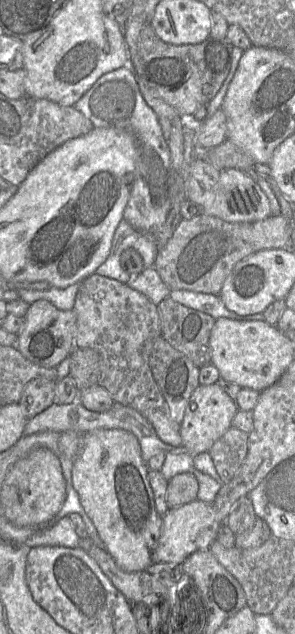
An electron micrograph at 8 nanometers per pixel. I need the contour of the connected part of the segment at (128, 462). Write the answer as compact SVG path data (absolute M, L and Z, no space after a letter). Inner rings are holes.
M96 429L85 433L81 450L73 464L72 486L78 493L80 504L92 520L104 549L125 572L145 571L148 568L161 533L163 517L156 511L148 472L138 439L122 429Z

